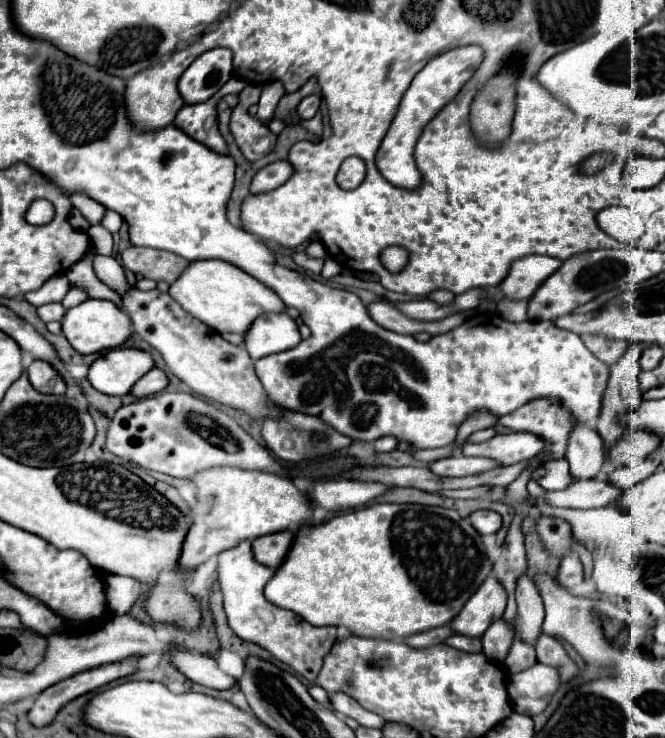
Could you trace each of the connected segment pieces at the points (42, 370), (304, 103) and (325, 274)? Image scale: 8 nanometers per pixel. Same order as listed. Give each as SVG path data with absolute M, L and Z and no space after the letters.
M35 360L27 372L35 390L41 390L43 394L65 394L65 380L49 362Z
M311 94L311 96L303 98L303 100L299 102L299 106L297 106L299 118L301 118L301 120L313 118L313 116L317 114L317 110L319 110L319 104L321 104L321 96L317 96L317 94Z
M329 257L325 261L327 262L324 262L321 272L321 276L324 279L328 280L341 272L342 267L339 266L339 264L337 264L333 258Z

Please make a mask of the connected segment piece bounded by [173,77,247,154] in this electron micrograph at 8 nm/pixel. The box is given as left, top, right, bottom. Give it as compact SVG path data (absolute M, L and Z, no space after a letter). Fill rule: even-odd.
M232 77L227 83L225 83L215 94L211 96L209 100L201 102L201 104L189 104L189 106L183 106L173 124L177 128L181 128L185 134L189 134L193 140L205 144L207 148L211 148L213 152L217 154L227 154L227 146L225 146L225 140L223 136L219 134L219 128L217 128L217 102L233 91L236 88L236 92L241 92L245 88L247 82L238 77Z

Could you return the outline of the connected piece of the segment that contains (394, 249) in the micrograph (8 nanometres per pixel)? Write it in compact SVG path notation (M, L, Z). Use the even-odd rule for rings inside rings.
M390 246L381 253L382 264L391 272L399 272L408 261L407 251L399 246Z

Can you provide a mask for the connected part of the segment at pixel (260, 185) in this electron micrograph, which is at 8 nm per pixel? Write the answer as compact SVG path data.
M279 160L279 162L273 162L273 164L261 168L253 176L249 192L251 194L265 194L265 192L271 192L271 190L279 188L281 184L285 184L285 180L291 178L291 168L293 166L289 166L287 160Z

